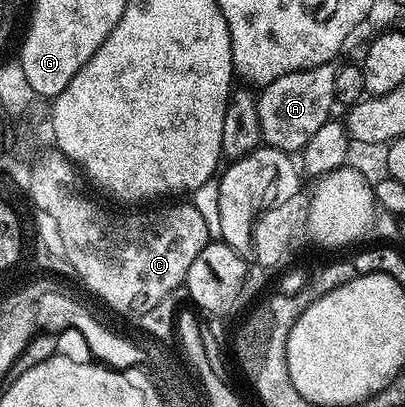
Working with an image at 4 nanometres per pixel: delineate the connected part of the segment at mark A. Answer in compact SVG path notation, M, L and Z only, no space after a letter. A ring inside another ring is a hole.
M328 63L312 66L308 70L296 70L292 74L276 78L257 93L260 130L263 141L269 147L299 144L303 149L316 130L331 119L330 111L336 108L332 90L334 69L335 65Z

